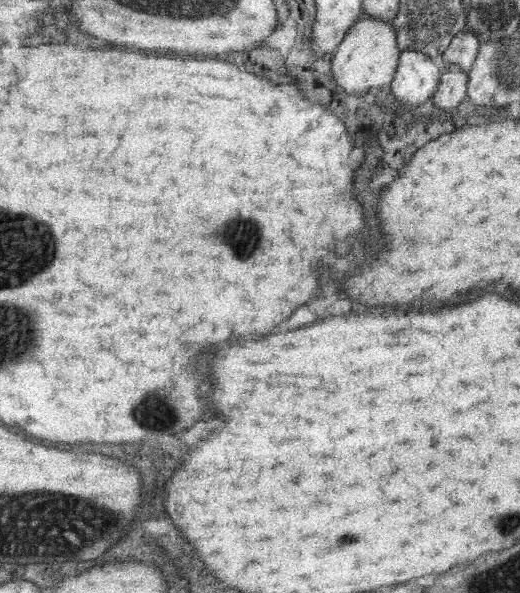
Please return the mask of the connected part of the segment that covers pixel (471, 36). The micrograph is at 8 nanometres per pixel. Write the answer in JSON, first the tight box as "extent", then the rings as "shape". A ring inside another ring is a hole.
{"extent":[438,27,481,75],"shape":[[[467,27],[456,35],[451,46],[449,46],[438,59],[441,74],[443,75],[444,72],[448,70],[450,64],[462,66],[462,70],[464,70],[466,74],[470,74],[481,48],[479,38],[480,36],[478,36],[478,34],[474,34],[474,32],[468,30]]]}

